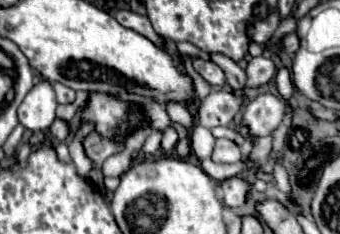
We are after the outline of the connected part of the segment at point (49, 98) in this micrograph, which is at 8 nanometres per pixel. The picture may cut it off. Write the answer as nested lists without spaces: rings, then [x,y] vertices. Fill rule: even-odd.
[[[39,82],[31,88],[31,92],[25,96],[25,100],[19,106],[19,122],[26,129],[47,132],[55,120],[55,92],[51,82]]]

